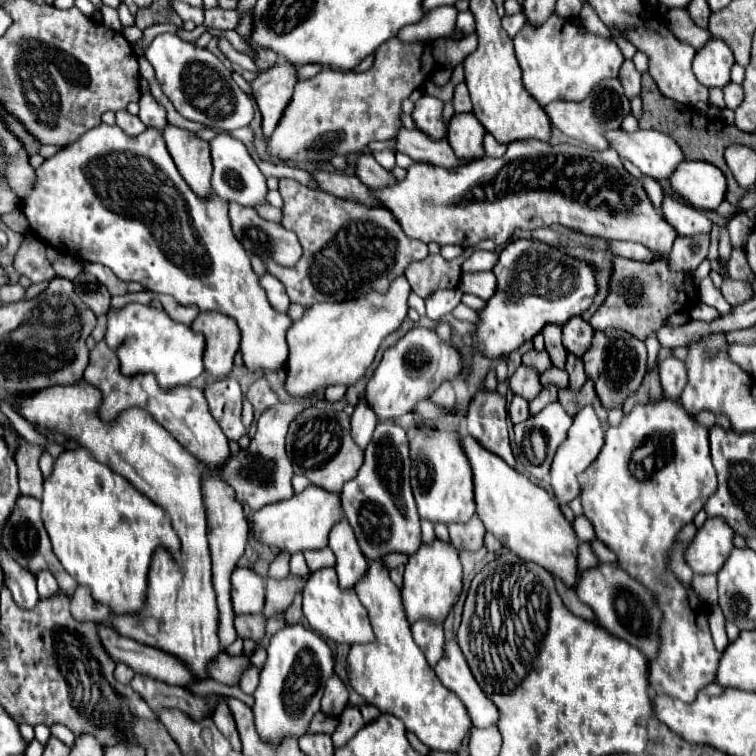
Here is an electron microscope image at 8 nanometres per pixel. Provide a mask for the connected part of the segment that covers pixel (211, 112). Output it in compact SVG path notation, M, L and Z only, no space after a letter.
M161 33L153 39L145 51L147 61L155 69L155 79L161 85L163 93L171 99L175 109L189 121L199 121L209 127L219 129L239 129L251 123L253 119L253 99L239 89L231 79L231 69L207 49L195 47L171 33Z

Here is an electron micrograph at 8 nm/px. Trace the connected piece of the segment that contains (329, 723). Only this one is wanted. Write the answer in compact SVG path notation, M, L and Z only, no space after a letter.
M317 713L311 725L307 727L307 733L333 733L335 727L337 727L337 719L329 719L327 715Z

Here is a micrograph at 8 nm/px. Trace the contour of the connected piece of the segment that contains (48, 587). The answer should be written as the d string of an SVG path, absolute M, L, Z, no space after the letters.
M39 571L37 573L37 591L39 591L39 595L43 599L53 595L57 589L59 589L59 585L57 585L57 581L55 581L51 571Z

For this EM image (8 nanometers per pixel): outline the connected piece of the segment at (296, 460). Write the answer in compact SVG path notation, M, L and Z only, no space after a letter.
M309 407L301 411L289 425L287 433L287 455L295 475L307 477L313 485L339 493L343 483L357 475L363 463L363 449L359 449L349 433L349 415L335 409Z

